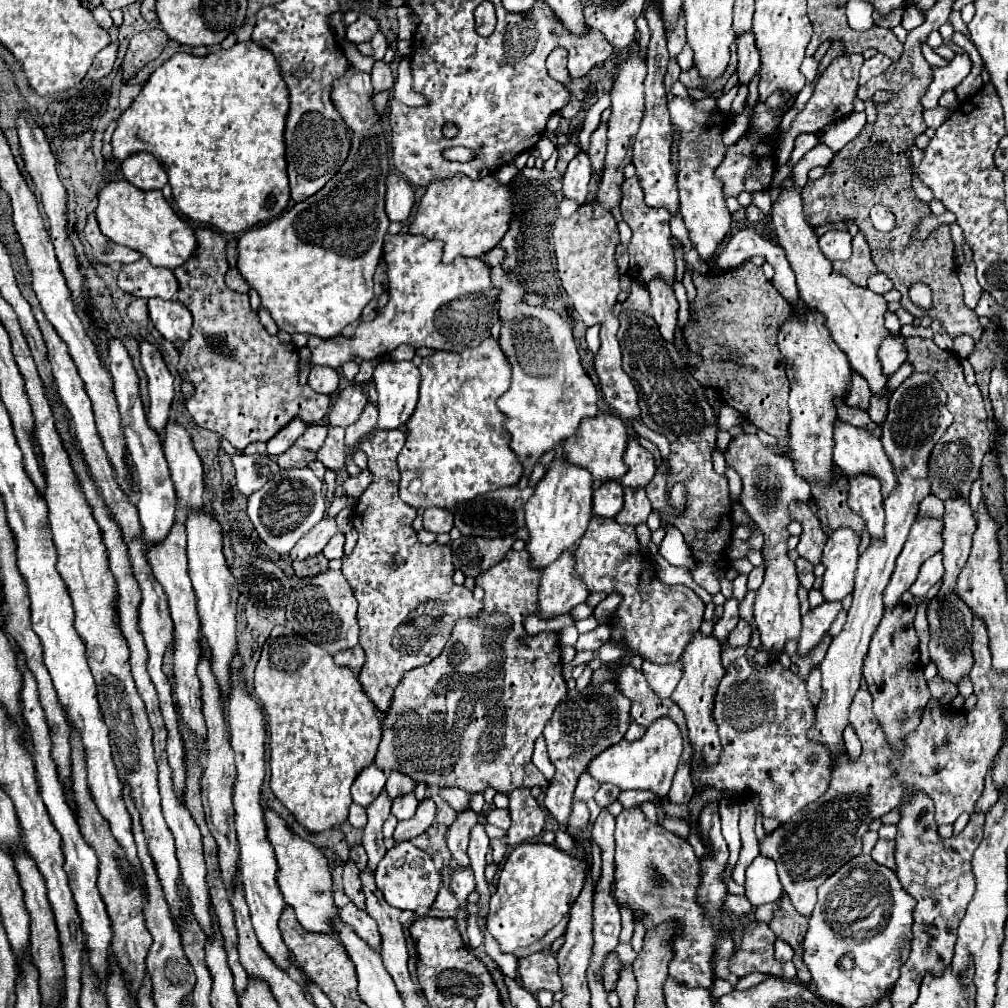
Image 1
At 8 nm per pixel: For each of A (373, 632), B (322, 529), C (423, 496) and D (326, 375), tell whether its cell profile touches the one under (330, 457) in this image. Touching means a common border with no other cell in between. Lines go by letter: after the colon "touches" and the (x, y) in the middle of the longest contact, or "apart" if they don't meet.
A: touches (343, 438)
B: apart
C: apart
D: apart

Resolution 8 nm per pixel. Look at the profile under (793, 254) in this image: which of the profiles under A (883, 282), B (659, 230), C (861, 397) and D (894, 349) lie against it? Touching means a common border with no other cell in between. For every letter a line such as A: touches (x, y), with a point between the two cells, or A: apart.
A: touches (874, 291)
B: apart
C: touches (865, 381)
D: touches (880, 358)

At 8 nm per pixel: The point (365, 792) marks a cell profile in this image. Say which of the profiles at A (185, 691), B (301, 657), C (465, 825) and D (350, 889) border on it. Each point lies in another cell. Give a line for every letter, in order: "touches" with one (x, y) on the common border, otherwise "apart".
A: apart
B: touches (354, 780)
C: apart
D: apart

